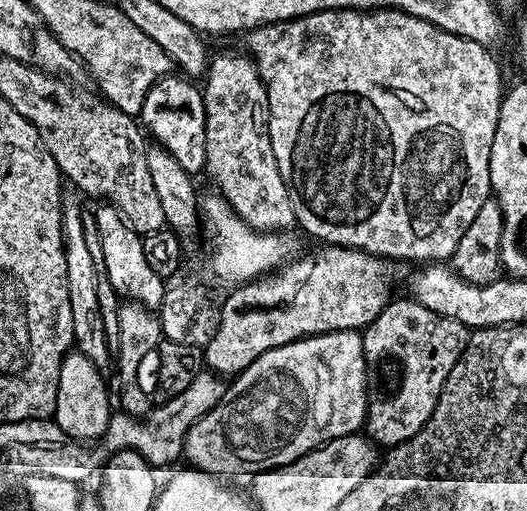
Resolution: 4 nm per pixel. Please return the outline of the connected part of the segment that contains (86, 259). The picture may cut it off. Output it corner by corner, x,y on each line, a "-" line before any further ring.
75,192
63,194
60,203
62,215
62,231
64,232
64,254
66,255
66,281
70,291
70,312
74,315
74,335
72,340
75,348
90,359
97,369
104,371
110,365
110,354
103,331
101,312
98,311
97,272
94,271
93,257
86,248
83,234
83,215
85,210
80,207
81,198

